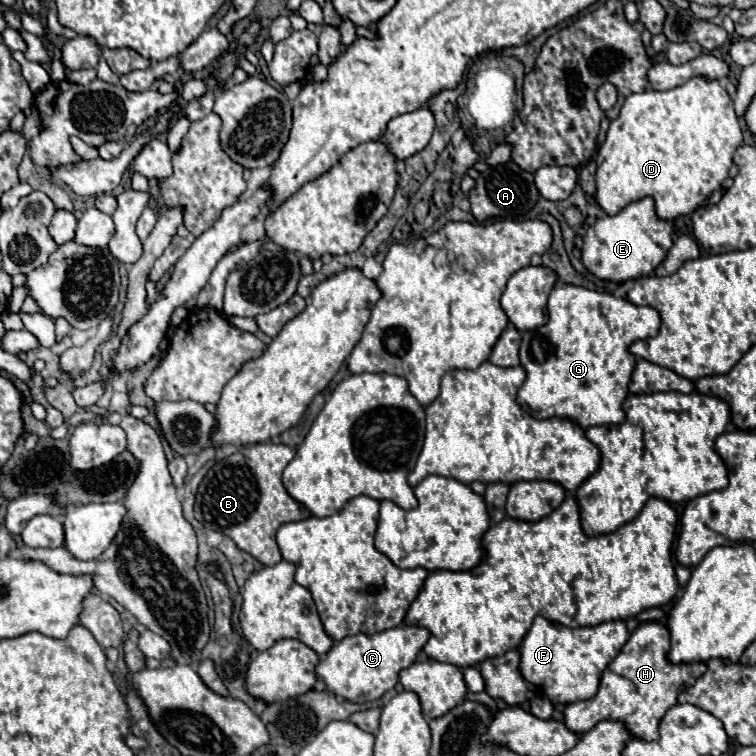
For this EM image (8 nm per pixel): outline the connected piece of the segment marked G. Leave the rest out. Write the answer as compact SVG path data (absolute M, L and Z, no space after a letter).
M572 284L554 286L546 308L548 322L522 334L520 364L526 370L526 380L518 390L518 404L522 408L528 406L540 418L568 418L582 430L598 424L620 424L626 418L622 400L628 396L628 382L636 364L628 346L636 340L656 336L660 314L650 306L636 306L624 298L614 298L608 292L594 292Z

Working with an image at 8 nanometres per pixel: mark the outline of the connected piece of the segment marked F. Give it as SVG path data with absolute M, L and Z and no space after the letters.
M538 616L520 644L520 674L526 682L544 692L552 704L588 700L598 692L602 670L610 664L610 660L614 660L614 656L626 644L628 636L630 634L624 620L570 630L562 624Z

